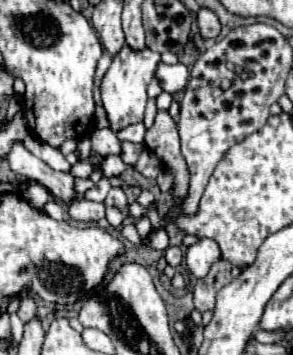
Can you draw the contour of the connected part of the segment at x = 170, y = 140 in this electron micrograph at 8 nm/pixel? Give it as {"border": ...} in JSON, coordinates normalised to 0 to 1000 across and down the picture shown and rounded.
{"border":[[[539,313],[526,352],[498,369],[491,392],[498,420],[512,420],[567,476],[594,487],[594,527],[587,527],[587,566],[594,577],[621,577],[642,549],[648,487],[635,454],[614,431],[614,392],[601,369],[601,341],[580,330],[573,313]]]}

